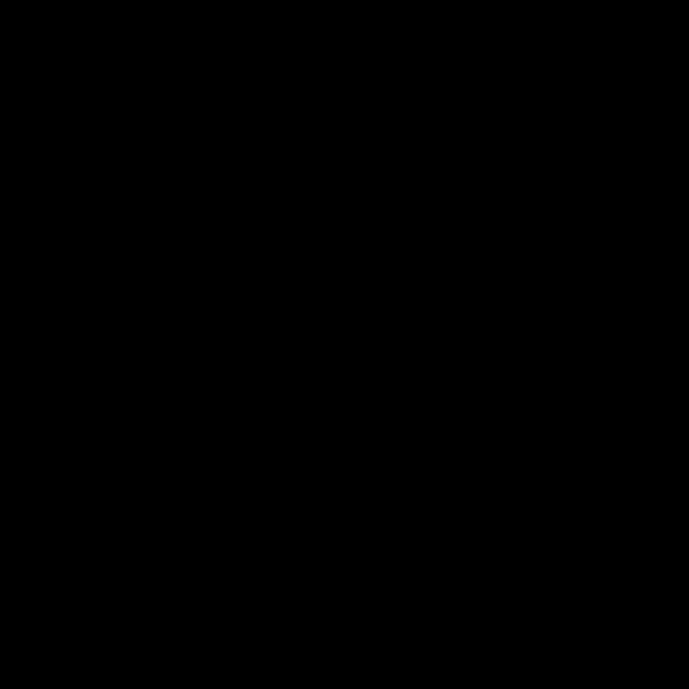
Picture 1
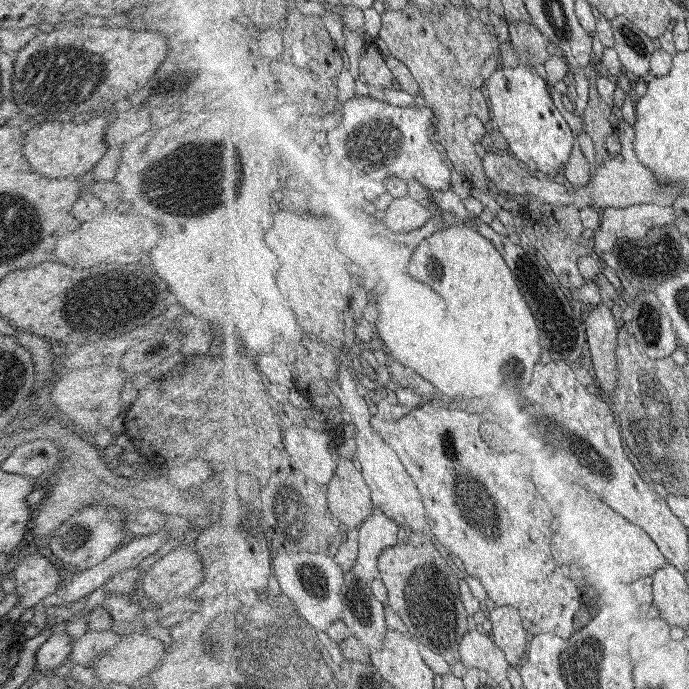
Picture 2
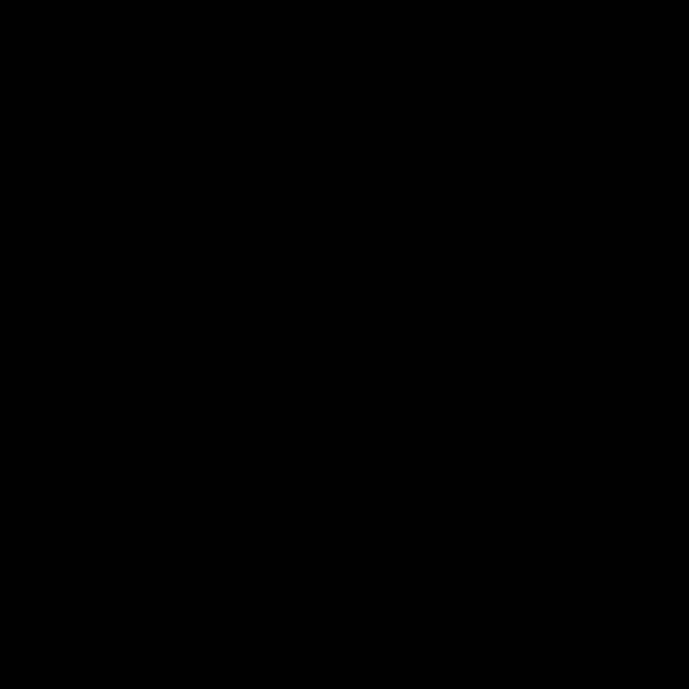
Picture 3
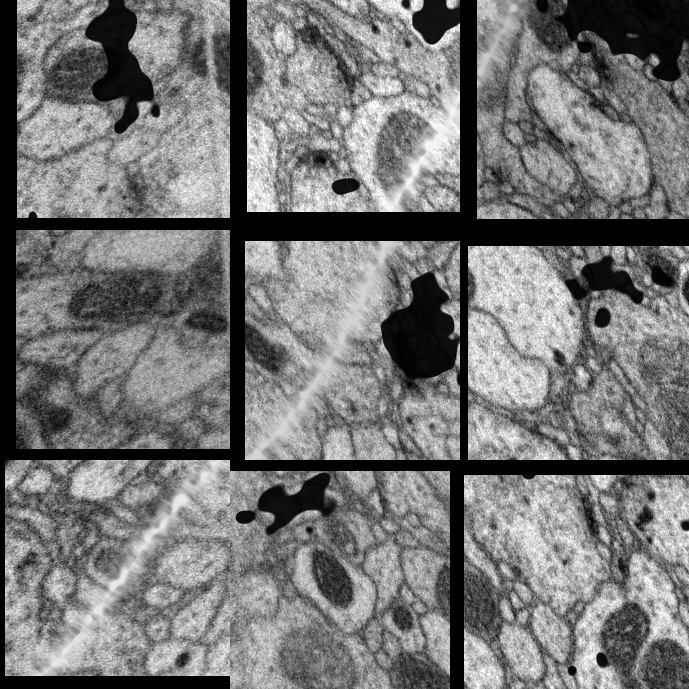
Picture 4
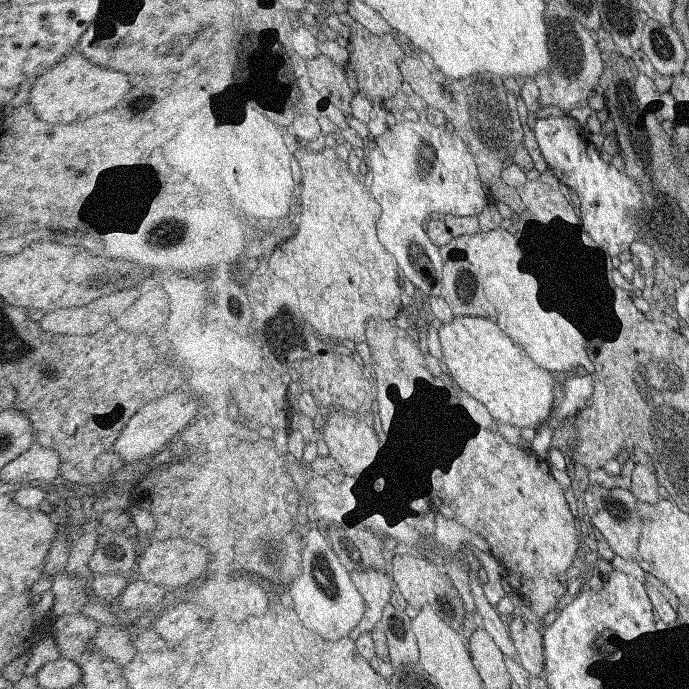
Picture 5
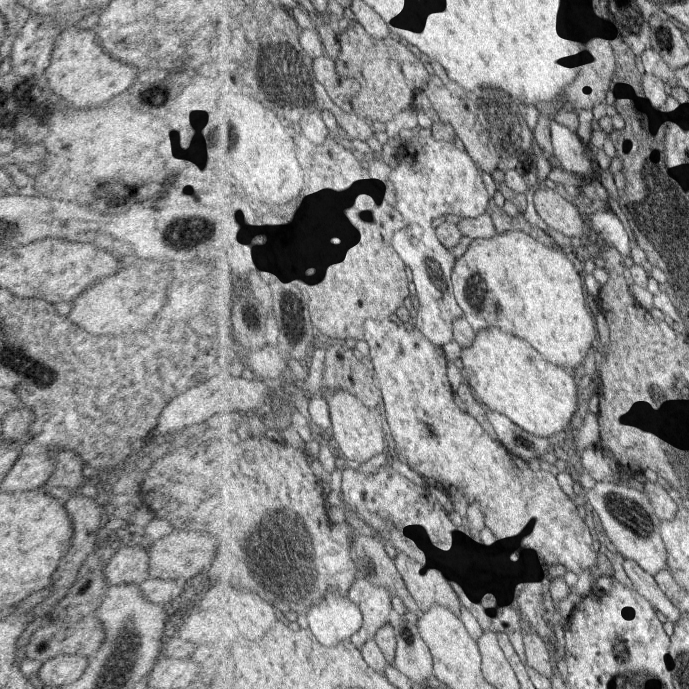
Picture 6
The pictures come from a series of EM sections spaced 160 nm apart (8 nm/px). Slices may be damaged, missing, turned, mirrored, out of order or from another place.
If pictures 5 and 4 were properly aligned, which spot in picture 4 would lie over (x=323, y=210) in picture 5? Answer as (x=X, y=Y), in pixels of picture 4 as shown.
(x=324, y=201)

